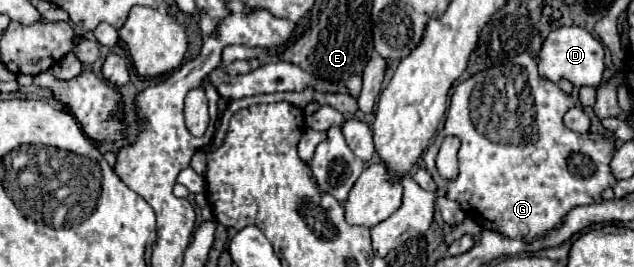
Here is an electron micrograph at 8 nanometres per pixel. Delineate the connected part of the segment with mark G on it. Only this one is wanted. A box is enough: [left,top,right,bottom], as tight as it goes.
[424,54,616,244]

